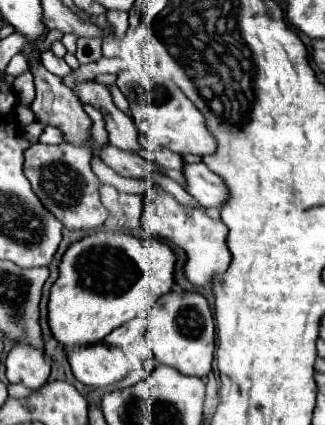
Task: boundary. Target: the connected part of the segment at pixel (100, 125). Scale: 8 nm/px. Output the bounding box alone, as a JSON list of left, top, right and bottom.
[25,105,108,229]

